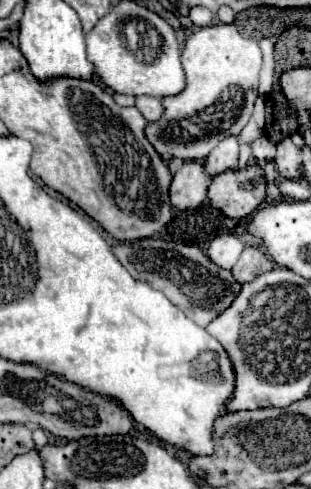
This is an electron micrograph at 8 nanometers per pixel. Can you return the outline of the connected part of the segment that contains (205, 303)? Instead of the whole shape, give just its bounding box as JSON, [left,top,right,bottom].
[112,238,242,326]

